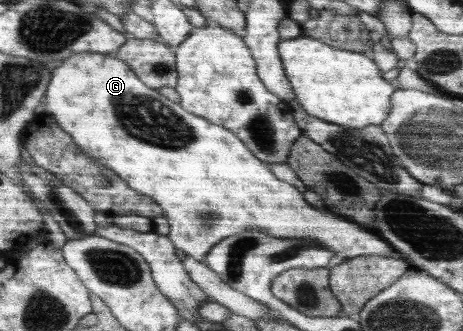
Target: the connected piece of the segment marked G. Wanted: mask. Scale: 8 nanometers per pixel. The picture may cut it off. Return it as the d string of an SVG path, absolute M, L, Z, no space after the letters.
M87 52L87 55L72 55L71 59L67 61L61 61L59 67L55 67L52 71L53 78L50 79L50 87L46 91L46 98L44 99L44 107L47 115L51 116L58 123L58 126L66 131L69 135L73 136L74 142L78 144L78 147L82 148L82 151L87 153L87 156L91 156L91 160L99 161L99 164L103 164L105 168L115 172L119 178L123 179L123 182L127 183L127 186L131 190L139 192L149 198L152 198L157 204L161 206L164 217L169 220L169 235L167 236L171 243L177 248L184 251L186 255L195 258L197 261L203 262L207 252L216 243L223 241L225 238L232 237L239 231L267 231L269 235L275 235L275 237L299 237L299 239L315 239L318 247L318 251L327 251L327 249L333 249L335 253L341 253L345 260L359 257L359 255L387 255L393 256L393 247L387 245L385 241L381 241L379 237L371 235L369 231L361 229L359 225L347 221L347 219L341 219L337 215L327 211L323 211L326 207L321 199L320 195L317 195L311 189L305 188L305 192L301 193L293 185L280 181L270 171L269 165L256 159L251 151L247 149L247 146L234 134L231 133L226 127L215 125L208 119L193 115L191 112L185 111L180 103L173 102L168 98L161 95L161 92L157 89L147 87L144 83L135 75L135 72L128 68L127 62L122 59L117 59L113 54L103 53L91 53Z

